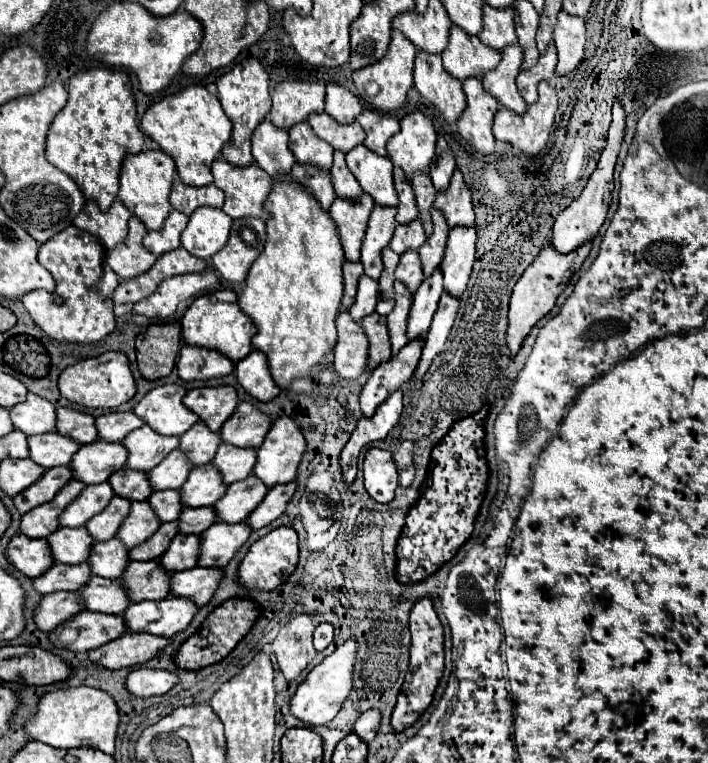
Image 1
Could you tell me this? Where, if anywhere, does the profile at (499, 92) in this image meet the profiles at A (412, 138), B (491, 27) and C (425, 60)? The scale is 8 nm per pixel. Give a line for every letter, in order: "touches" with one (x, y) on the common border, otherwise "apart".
A: apart
B: touches (507, 45)
C: apart

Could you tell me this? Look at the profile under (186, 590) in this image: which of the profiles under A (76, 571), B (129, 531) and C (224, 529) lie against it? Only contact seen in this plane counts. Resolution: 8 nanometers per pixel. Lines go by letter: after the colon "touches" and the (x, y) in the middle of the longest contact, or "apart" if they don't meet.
A: apart
B: apart
C: touches (210, 566)

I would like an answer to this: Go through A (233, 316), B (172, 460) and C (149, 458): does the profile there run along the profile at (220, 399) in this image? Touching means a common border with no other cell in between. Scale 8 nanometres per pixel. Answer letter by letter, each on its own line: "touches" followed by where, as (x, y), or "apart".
A: apart
B: apart
C: apart

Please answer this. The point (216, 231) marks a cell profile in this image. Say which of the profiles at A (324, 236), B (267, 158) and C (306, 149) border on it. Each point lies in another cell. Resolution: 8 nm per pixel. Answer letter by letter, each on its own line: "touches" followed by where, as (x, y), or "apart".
A: apart
B: apart
C: apart

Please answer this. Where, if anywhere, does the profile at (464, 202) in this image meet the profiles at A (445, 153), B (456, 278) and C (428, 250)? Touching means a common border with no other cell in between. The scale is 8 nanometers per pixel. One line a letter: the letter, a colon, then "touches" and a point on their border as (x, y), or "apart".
A: touches (449, 182)
B: touches (463, 225)
C: touches (443, 216)

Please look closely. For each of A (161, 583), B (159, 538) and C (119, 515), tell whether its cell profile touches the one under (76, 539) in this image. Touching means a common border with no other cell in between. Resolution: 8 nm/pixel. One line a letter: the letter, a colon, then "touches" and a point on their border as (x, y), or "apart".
A: apart
B: apart
C: touches (89, 534)

